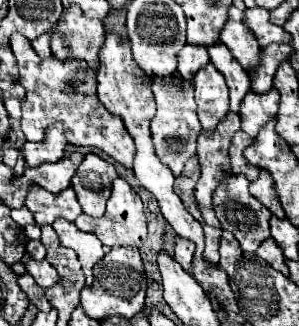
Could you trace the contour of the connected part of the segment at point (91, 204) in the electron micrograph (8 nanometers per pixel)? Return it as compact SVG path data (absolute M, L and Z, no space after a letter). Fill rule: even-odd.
M87 153L75 175L71 177L71 187L83 213L91 217L101 217L105 213L105 203L111 195L111 181L115 179L115 167L95 153Z

